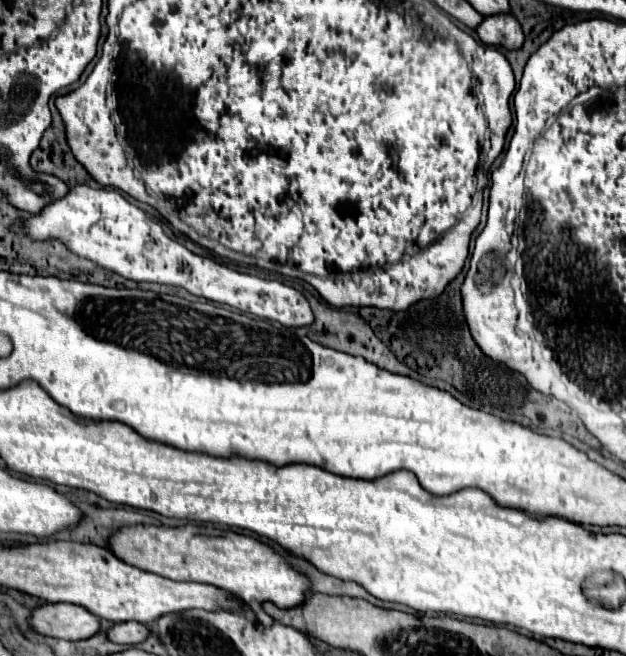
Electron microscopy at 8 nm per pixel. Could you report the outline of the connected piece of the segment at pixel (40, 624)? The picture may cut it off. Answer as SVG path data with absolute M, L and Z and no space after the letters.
M42 604L28 618L30 628L36 634L62 638L62 640L84 640L98 632L98 618L86 608L76 604Z

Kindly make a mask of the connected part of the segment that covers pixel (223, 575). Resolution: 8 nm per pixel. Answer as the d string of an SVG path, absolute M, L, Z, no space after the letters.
M192 523L178 528L134 524L122 526L114 536L110 536L108 550L112 554L118 554L122 562L146 572L154 572L158 576L172 580L204 582L228 590L236 598L244 600L256 612L258 622L265 628L271 627L274 620L262 610L262 602L270 600L278 608L294 608L302 604L306 592L312 590L310 580L304 574L290 568L284 562L284 558L278 556L270 546L254 540L252 536L244 536L233 531L214 538L196 533L194 528L192 531Z

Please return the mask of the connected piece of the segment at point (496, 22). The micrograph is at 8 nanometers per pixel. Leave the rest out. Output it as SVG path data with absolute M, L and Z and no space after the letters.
M496 14L496 16L486 16L484 22L476 28L480 40L490 46L502 46L506 50L518 50L524 44L524 34L514 20L512 14Z

